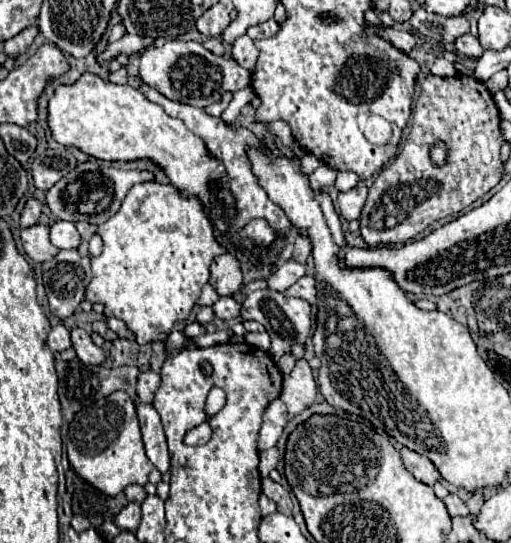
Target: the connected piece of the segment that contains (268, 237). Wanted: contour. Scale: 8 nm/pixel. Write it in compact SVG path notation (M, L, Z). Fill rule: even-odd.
M82 75L74 85L56 85L54 97L48 103L48 125L58 143L78 147L96 159L152 161L166 173L182 197L196 197L202 201L206 215L214 221L222 237L254 261L250 263L252 271L260 271L262 265L278 263L280 253L272 247L278 231L274 231L268 221L252 219L244 229L232 231L232 223L228 219L230 215L236 215L236 209L222 161L212 157L204 141L188 131L180 119L166 115L160 105L148 101L138 89L130 85L114 85L96 75ZM214 187L216 193L212 191Z

